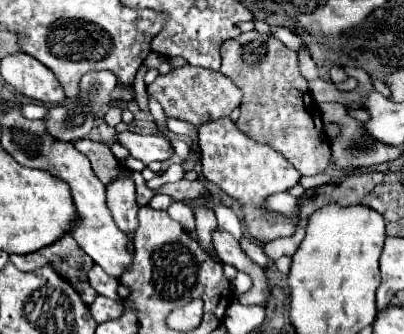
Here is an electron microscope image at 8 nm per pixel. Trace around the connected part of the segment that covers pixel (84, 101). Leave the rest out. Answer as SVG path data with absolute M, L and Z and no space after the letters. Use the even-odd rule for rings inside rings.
M97 71L97 73L87 73L81 79L81 95L77 101L71 101L67 105L57 105L57 107L49 107L47 115L43 117L45 121L45 131L53 135L53 139L57 141L79 141L83 139L91 127L93 127L93 117L95 113L101 109L101 105L109 103L111 91L115 89L115 75L111 75L109 71Z

